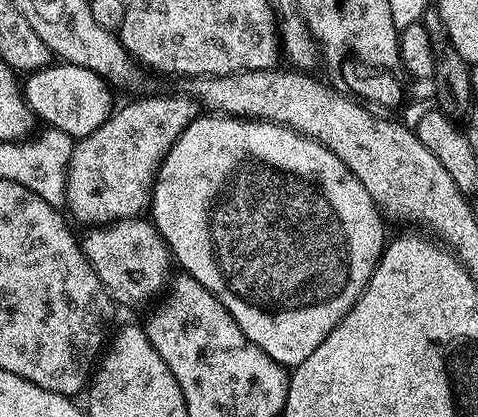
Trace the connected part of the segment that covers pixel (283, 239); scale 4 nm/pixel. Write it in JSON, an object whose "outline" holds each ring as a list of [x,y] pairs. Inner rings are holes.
{"outline":[[[200,115],[176,139],[172,151],[162,160],[158,168],[158,176],[154,179],[154,192],[152,194],[152,224],[159,235],[166,240],[166,247],[170,250],[173,260],[183,265],[185,272],[195,277],[208,291],[212,291],[220,299],[222,306],[236,319],[240,331],[248,335],[256,347],[260,347],[276,363],[293,367],[304,363],[324,339],[348,315],[348,311],[356,303],[356,299],[366,290],[366,285],[374,273],[378,261],[382,258],[382,250],[388,244],[386,237],[387,222],[384,220],[372,195],[364,191],[364,183],[344,167],[328,147],[321,145],[313,137],[305,137],[287,125],[274,125],[270,121],[256,121],[240,117],[225,115]]]}

